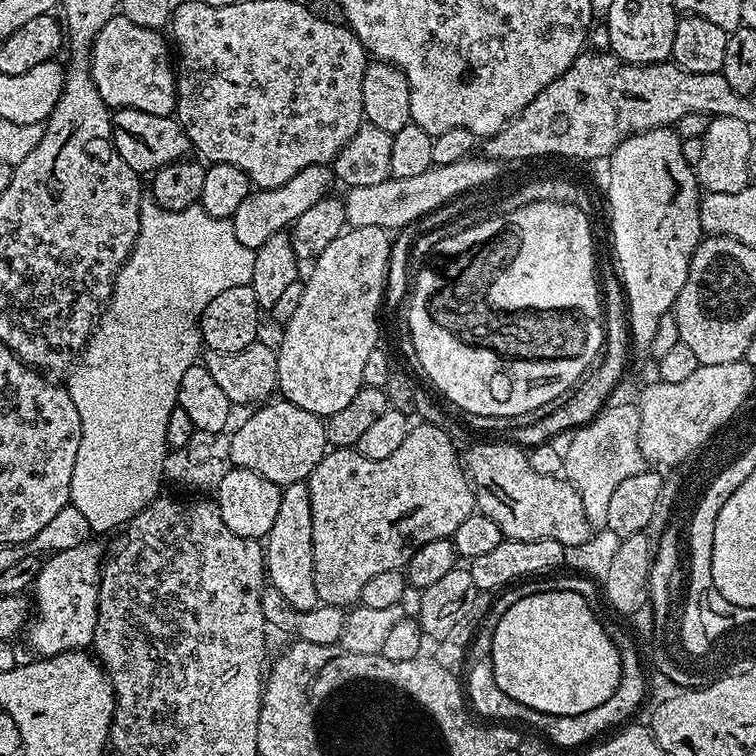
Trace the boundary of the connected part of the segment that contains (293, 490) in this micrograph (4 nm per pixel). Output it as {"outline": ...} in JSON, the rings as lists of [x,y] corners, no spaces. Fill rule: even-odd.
{"outline":[[[307,483],[287,485],[281,491],[278,515],[266,537],[264,562],[267,583],[278,590],[278,594],[282,594],[289,606],[298,612],[312,612],[318,604],[314,590],[313,534],[314,518],[310,518],[310,490]]]}

